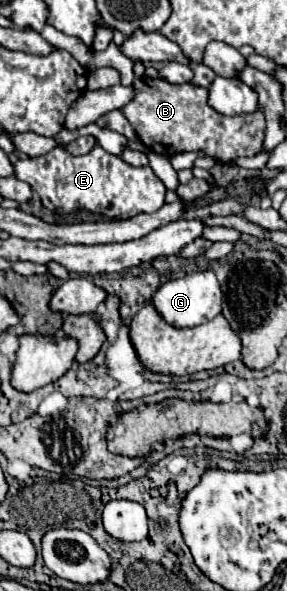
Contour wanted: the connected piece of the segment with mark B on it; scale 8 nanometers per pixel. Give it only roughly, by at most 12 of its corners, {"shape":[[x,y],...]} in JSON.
{"shape":[[134,80],[122,114],[162,156],[254,156],[264,114],[224,116],[208,88]]}

